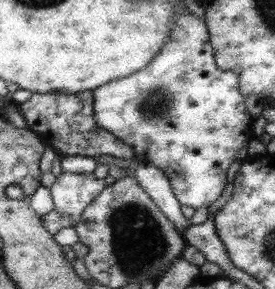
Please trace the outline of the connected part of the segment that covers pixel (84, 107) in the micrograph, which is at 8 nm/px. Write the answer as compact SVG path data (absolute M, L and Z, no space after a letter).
M90 91L72 94L31 93L30 98L24 104L16 105L16 108L22 118L25 118L25 128L34 132L45 146L52 147L58 155L110 155L124 160L134 156L130 146L97 125L92 116L93 98Z

